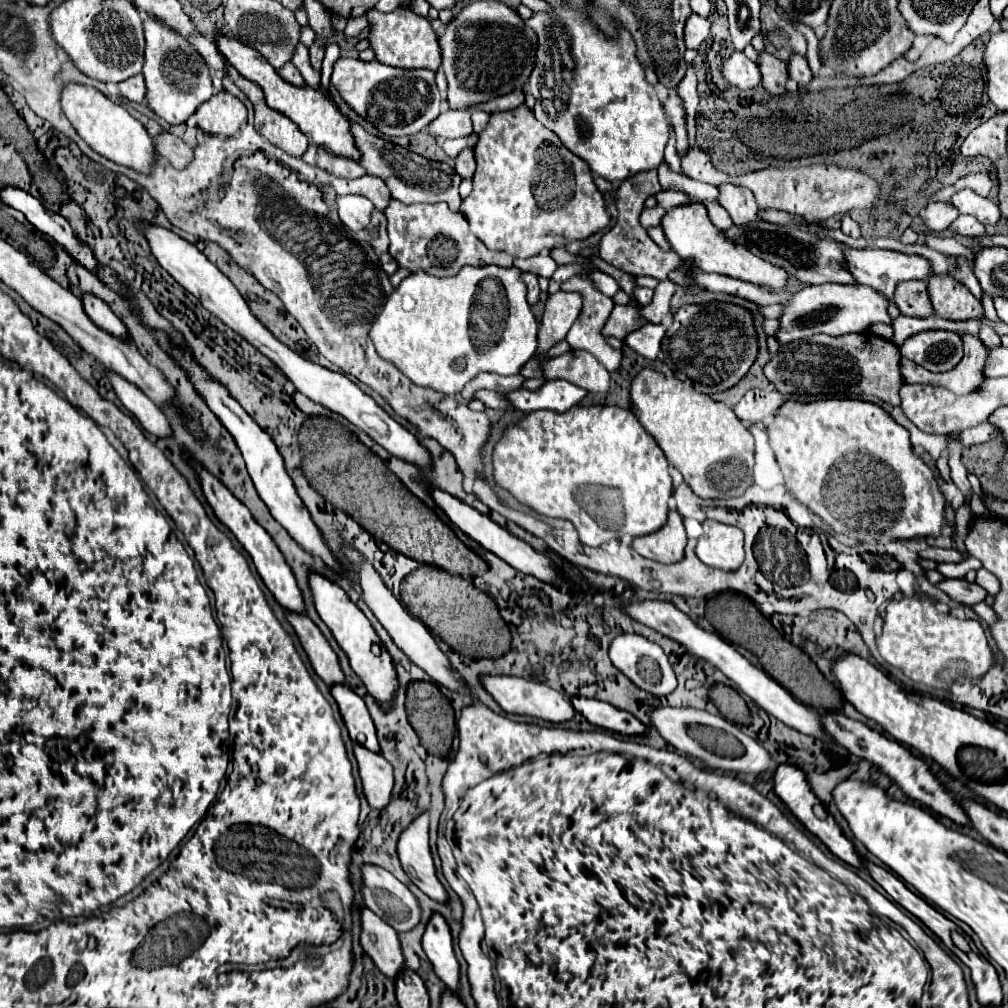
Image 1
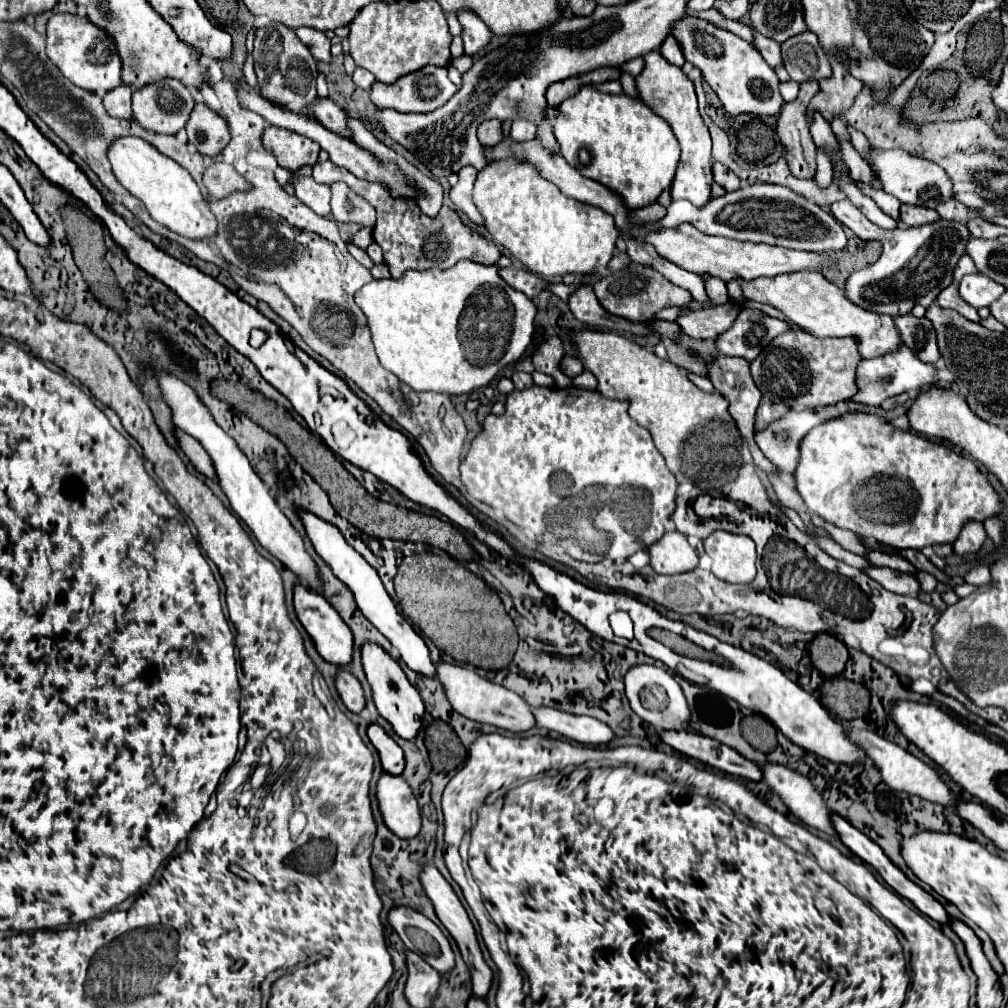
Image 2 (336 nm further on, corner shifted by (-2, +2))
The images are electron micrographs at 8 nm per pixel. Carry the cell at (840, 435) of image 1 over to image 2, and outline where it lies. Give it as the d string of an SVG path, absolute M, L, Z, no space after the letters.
M845 413L815 427L803 439L795 479L797 491L809 511L835 527L895 549L923 549L935 543L953 543L967 521L985 521L1003 511L999 493L971 459L957 455L947 445L937 445L911 431L895 429L883 417L869 413Z

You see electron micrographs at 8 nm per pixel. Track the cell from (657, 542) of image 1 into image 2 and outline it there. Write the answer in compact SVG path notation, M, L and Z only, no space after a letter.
M679 531L665 533L647 551L651 555L651 567L655 573L665 573L665 575L687 573L693 571L699 563L697 551L689 545L687 537Z

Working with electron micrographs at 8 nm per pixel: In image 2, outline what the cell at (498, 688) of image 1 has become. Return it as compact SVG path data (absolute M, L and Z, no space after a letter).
M551 707L533 709L539 727L561 733L567 739L573 739L581 745L605 745L613 739L613 731L595 717L571 715Z

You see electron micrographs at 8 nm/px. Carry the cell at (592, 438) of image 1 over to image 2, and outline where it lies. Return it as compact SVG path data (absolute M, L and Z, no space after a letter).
M529 387L529 389L523 389L523 391L513 391L507 395L507 401L505 401L505 413L503 415L487 415L485 421L483 421L483 429L481 433L473 439L471 447L469 447L469 453L465 457L465 461L461 461L461 483L465 485L467 493L471 497L475 497L477 501L493 507L493 509L501 509L501 513L511 521L515 523L517 527L521 527L525 533L529 535L535 535L535 539L539 541L545 541L545 543L553 543L553 545L559 545L565 549L565 553L569 553L573 559L579 559L579 561L599 561L601 557L607 555L607 547L591 547L593 543L593 537L597 535L603 535L605 531L599 531L595 525L593 525L593 517L603 511L605 507L609 507L611 515L615 515L615 519L619 521L619 527L623 527L625 533L629 533L629 543L627 543L627 555L631 555L631 551L639 551L639 549L647 549L651 547L655 541L661 539L661 535L665 533L665 521L673 515L675 511L675 489L677 489L677 481L673 477L673 473L667 469L665 465L665 459L663 455L657 451L657 447L653 445L653 439L649 435L647 429L643 429L637 421L633 421L627 413L627 403L625 401L617 401L617 399L607 399L603 395L599 395L597 391L587 391L587 389L579 389L579 387L565 387L565 389L559 389L559 387Z

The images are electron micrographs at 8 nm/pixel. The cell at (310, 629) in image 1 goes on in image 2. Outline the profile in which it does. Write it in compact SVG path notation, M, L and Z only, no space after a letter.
M341 671L335 679L335 685L337 685L337 691L341 695L341 701L345 703L345 707L351 713L361 713L365 709L363 687L355 675L351 675L349 671Z

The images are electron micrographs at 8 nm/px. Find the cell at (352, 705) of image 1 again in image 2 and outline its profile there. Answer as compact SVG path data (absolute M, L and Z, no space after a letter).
M371 725L367 735L369 735L373 747L379 751L383 769L391 775L401 775L405 769L405 759L403 759L401 747L379 725Z

